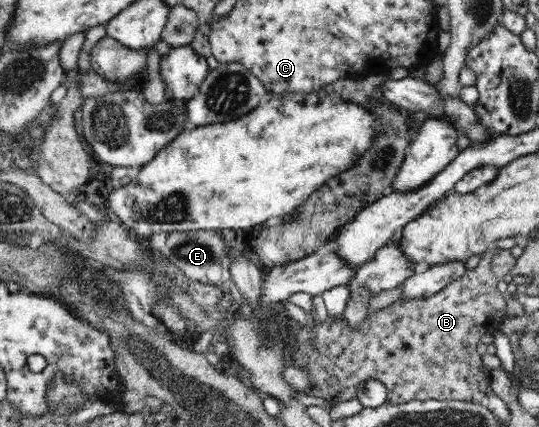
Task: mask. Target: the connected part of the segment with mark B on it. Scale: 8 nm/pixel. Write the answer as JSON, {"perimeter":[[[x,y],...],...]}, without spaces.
{"perimeter":[[[496,246],[489,247],[489,249],[482,255],[479,259],[479,263],[475,269],[466,270],[466,272],[455,281],[447,284],[439,293],[436,293],[432,296],[427,296],[425,299],[416,299],[416,300],[405,300],[401,302],[401,300],[395,301],[392,305],[387,308],[381,309],[381,311],[377,311],[377,315],[375,315],[375,319],[370,321],[369,319],[365,319],[364,323],[361,324],[359,329],[355,329],[355,331],[351,331],[349,327],[347,327],[346,323],[344,323],[340,319],[328,319],[321,325],[321,327],[317,327],[315,331],[310,331],[309,329],[305,329],[305,327],[300,327],[297,325],[297,334],[296,334],[296,354],[294,355],[294,363],[295,366],[307,366],[309,371],[309,379],[313,382],[312,386],[309,387],[306,392],[309,396],[314,396],[318,398],[325,398],[328,400],[331,405],[342,402],[356,399],[355,389],[364,383],[365,381],[379,381],[385,385],[385,388],[388,392],[388,402],[389,403],[409,403],[413,400],[427,400],[427,399],[437,399],[437,400],[459,400],[462,402],[471,402],[478,404],[479,401],[485,396],[485,392],[489,387],[488,376],[489,369],[483,365],[481,360],[481,355],[476,351],[477,343],[480,343],[481,336],[485,333],[493,333],[495,331],[500,330],[500,324],[506,319],[505,316],[505,301],[499,301],[499,299],[495,299],[495,297],[499,297],[499,293],[487,293],[487,297],[483,297],[483,295],[479,295],[479,293],[475,293],[475,291],[489,291],[489,287],[497,281],[497,269],[495,267],[503,267],[503,271],[509,271],[516,264],[516,259],[512,256],[510,249],[499,249]]]}

